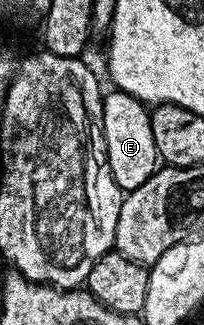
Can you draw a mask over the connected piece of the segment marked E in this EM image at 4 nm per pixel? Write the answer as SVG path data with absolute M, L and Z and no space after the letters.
M115 89L109 90L103 99L103 131L106 141L107 163L110 165L111 176L121 191L127 193L144 185L150 176L158 169L160 158L157 153L157 145L154 143L154 133L149 108L134 98L132 94Z

